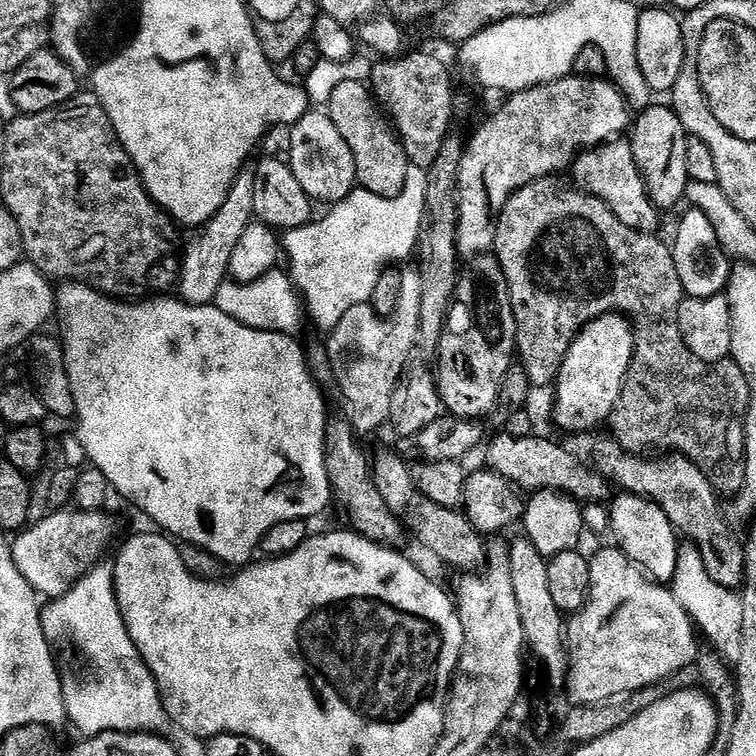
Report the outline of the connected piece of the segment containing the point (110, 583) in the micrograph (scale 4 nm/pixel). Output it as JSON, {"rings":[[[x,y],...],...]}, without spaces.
{"rings":[[[101,563],[96,565],[82,577],[73,588],[64,596],[60,598],[55,598],[49,601],[42,609],[41,616],[43,618],[43,632],[46,634],[49,643],[56,644],[58,640],[62,640],[63,644],[66,646],[73,646],[73,648],[81,654],[86,668],[84,672],[74,674],[70,677],[68,675],[63,679],[64,681],[64,705],[67,710],[67,719],[69,723],[82,734],[81,737],[92,739],[96,736],[100,736],[102,733],[106,732],[158,732],[164,724],[167,725],[168,715],[166,702],[162,693],[162,689],[156,680],[156,676],[153,675],[151,669],[149,669],[148,664],[145,663],[143,656],[137,648],[137,644],[133,642],[132,634],[125,623],[123,607],[119,600],[119,592],[116,590],[116,570],[115,567],[106,565],[107,563]]]}

